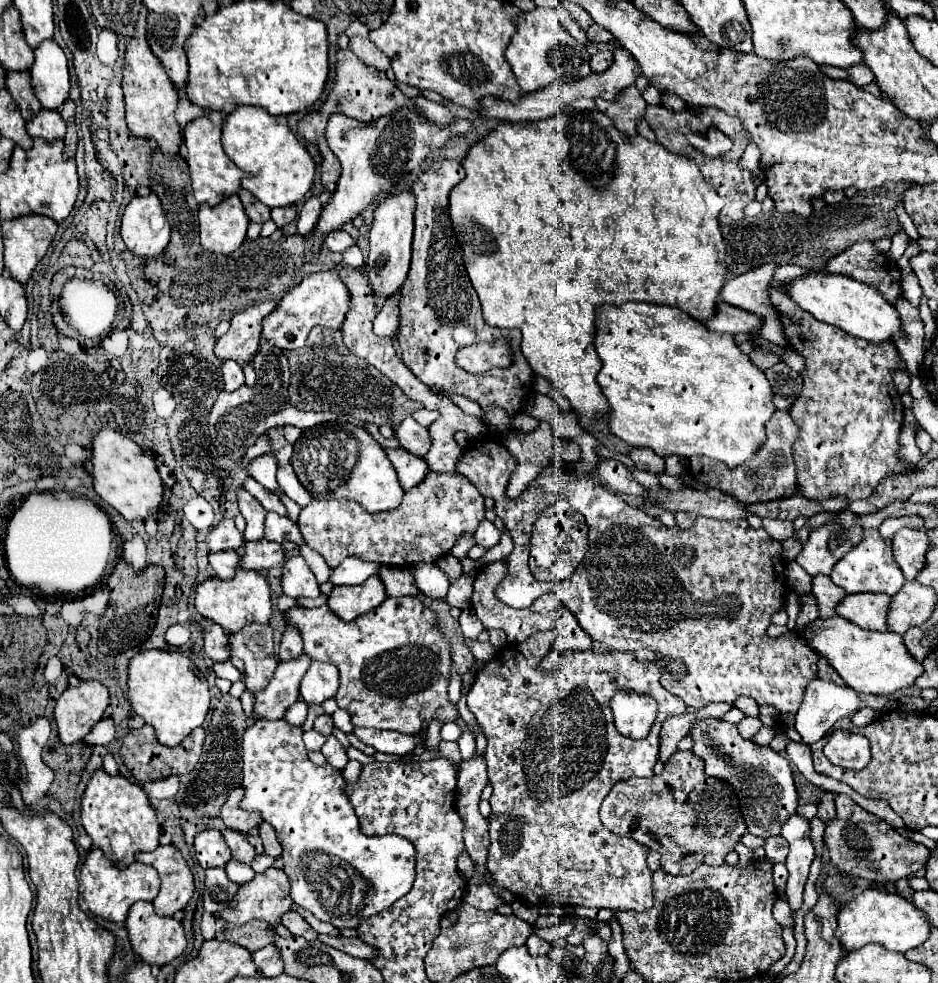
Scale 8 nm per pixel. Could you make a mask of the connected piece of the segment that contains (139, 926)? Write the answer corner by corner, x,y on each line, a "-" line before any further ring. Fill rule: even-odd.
152,902
132,904
126,918
126,930
128,930
128,938
130,938
134,954
138,954
150,966
164,966
186,950
186,936
184,936
182,924
174,918
158,916
152,908

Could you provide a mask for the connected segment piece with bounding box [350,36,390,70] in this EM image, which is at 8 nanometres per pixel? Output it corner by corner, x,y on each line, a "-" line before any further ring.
352,36
350,38
350,50
366,64
372,64
378,70
388,70
390,68
390,60
388,56
384,56
384,52
380,52
368,38
360,38
360,36

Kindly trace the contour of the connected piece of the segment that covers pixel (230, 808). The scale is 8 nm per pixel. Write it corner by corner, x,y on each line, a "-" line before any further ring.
242,788
232,790
230,796
228,796
228,800
226,800
226,804
220,810
220,818
222,818
222,822
224,822
226,828
238,830
238,832
246,834
246,832
250,832
250,828
258,826
262,820
260,820
260,816
256,812
246,812
246,810
238,808
238,802
240,802
242,796
244,796

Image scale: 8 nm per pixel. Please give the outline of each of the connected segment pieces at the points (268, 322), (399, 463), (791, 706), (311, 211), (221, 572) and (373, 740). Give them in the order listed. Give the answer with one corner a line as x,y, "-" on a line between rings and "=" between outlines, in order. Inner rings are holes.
336,268
328,272
310,274
298,286
290,288
276,304
276,308
268,316
264,316
260,342
268,342
268,344
272,342
276,344
276,348
282,348
282,350
298,350
304,346
310,328
314,328
316,324
338,330
348,312
348,302
350,302
350,294
342,284
342,280
338,278
=
386,448
386,456
392,462
392,466
396,468
398,482
404,490
410,490
412,486
416,486
424,480
426,472
428,472
428,464
422,458
416,458
402,448
396,448
396,450
=
494,436
474,440
456,464
456,470
472,480
472,484
476,484
476,488
484,492
484,496
494,498
496,516
504,522
514,542
514,550
506,558
508,572
496,588
496,598
500,602
512,608
526,608
526,604
532,604
542,592
556,592
566,608
576,616
580,628
588,632
594,642
620,652
634,652
648,646
660,650
662,656
682,658
688,666
688,674
684,676
684,680
672,680
672,676
662,674
662,686
668,692
680,696
690,708
698,710
710,702
734,704
738,696
748,696
754,698
758,704
776,706
782,714
782,728
794,724
794,716
800,708
804,690
808,682
816,680
818,676
818,656
796,634
782,634
778,638
766,636
770,616
782,606
782,592
786,590
780,542
772,540
764,528
750,528
746,520
714,520
698,516
690,530
666,528
644,510
628,506
620,496
612,494
592,478
576,476
574,472
560,466
544,468
526,486
526,490
512,500
504,492
516,466
518,460
506,450
504,442
-
560,498
568,500
572,510
584,514
590,550
568,580
538,582
528,568
532,524
536,522
540,512
556,504
=
310,196
310,198
304,202
304,206
302,206
300,214
298,214
298,234
308,236
308,234
312,232
312,228
316,226
316,220
318,220
320,212
322,212
322,202
320,202
320,198
318,198
318,196
=
224,550
224,552
210,552
208,554
208,562
210,562
210,570
222,578
228,580
234,576
234,570
238,568
240,562
240,554
236,550
=
354,728
354,736
366,744
372,746
376,752
382,754
412,754
416,744
422,744
422,740
418,736
408,736
408,734
400,734
400,732
392,732
392,730
378,730
378,728

